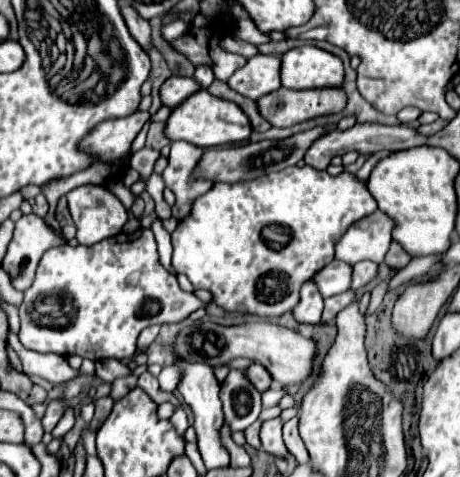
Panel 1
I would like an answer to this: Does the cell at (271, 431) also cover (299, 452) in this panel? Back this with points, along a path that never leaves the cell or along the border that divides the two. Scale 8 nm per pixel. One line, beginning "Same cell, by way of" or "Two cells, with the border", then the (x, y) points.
Two cells, with the border (284, 424), (282, 428), (282, 438), (285, 442), (286, 448), (292, 455), (293, 463)

